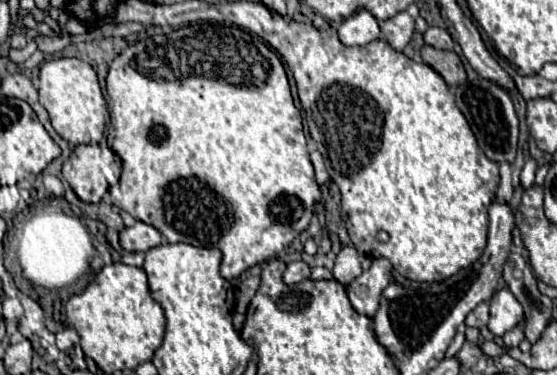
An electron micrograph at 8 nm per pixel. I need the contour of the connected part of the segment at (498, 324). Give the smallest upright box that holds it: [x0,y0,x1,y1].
[487,289,523,337]

